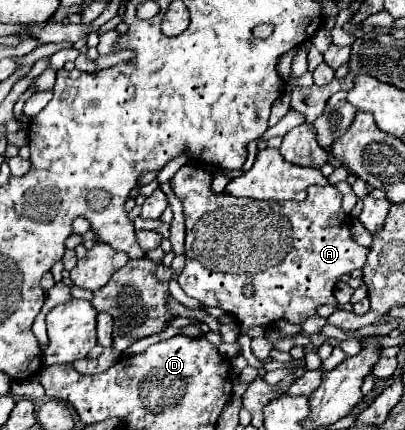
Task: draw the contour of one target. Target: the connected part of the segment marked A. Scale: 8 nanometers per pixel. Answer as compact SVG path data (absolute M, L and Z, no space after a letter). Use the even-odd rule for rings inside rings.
M182 166L174 178L170 180L172 184L172 190L174 194L180 198L182 206L184 206L184 216L186 216L186 266L182 270L182 274L178 276L178 284L180 288L200 300L206 308L208 306L216 306L216 308L222 308L226 310L228 314L232 314L240 326L244 328L252 328L252 326L272 326L276 324L278 320L286 320L290 324L302 324L308 316L314 316L316 314L316 308L318 306L324 306L324 304L330 304L330 306L336 306L336 298L334 298L334 288L338 284L338 276L342 274L348 274L348 272L354 272L356 268L362 268L364 262L366 262L366 256L368 256L368 248L362 248L354 242L352 238L352 232L350 232L350 226L352 226L352 218L348 214L344 214L342 210L342 196L340 192L332 186L332 184L326 184L326 186L312 186L312 190L308 190L308 198L304 202L264 202L264 200L250 200L250 198L236 198L232 194L216 194L212 192L212 174L208 174L202 166ZM246 282L254 282L254 288L256 288L256 294L254 298L246 298L242 294L242 288Z

